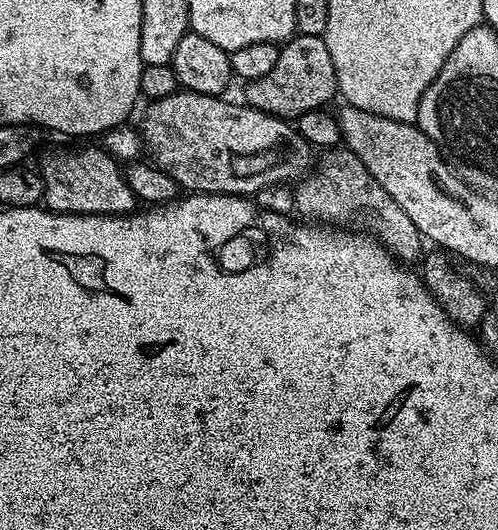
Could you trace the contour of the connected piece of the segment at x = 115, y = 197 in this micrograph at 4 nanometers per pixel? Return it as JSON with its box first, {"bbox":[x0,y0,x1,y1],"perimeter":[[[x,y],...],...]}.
{"bbox":[41,146,136,214],"perimeter":[[[97,146],[64,158],[47,158],[41,165],[41,173],[43,202],[46,209],[57,214],[130,214],[136,209],[136,196],[126,183],[120,163]]]}

